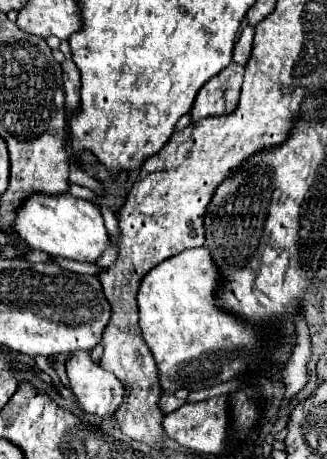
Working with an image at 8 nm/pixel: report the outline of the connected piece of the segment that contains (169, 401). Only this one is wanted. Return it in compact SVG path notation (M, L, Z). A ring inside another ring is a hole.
M164 394L162 400L160 400L160 408L164 408L164 412L168 414L168 412L174 412L176 408L180 408L184 402L186 400L176 400L174 394Z

